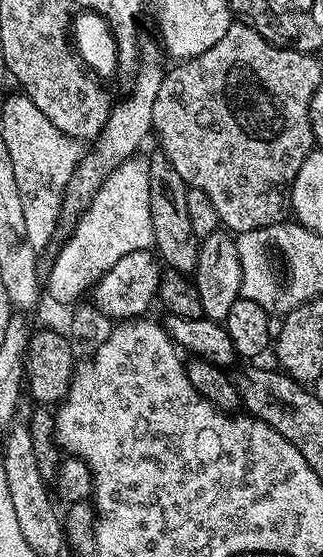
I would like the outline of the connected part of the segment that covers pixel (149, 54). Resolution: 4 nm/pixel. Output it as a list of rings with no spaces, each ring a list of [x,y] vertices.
[[[147,41],[140,45],[139,61],[136,63],[133,74],[135,78],[129,94],[112,105],[106,124],[92,143],[93,148],[91,150],[89,148],[79,159],[79,164],[66,186],[61,211],[65,218],[69,217],[73,220],[82,214],[112,171],[116,170],[124,160],[134,157],[139,152],[139,146],[147,136],[150,137],[153,105],[165,73],[165,65],[163,66],[161,62],[161,56],[163,57],[163,50],[160,45],[147,43]]]

